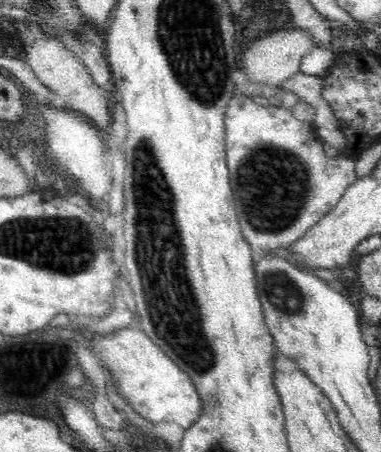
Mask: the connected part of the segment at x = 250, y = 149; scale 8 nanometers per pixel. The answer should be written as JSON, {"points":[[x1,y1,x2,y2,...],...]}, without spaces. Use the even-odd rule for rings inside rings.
{"points":[[234,96,226,108,224,127,226,164,237,220,252,250,291,247,335,208,345,190,358,179,354,160,341,156,328,158,312,122,301,122,293,115,291,108,286,110,271,104,261,106,249,97]]}

